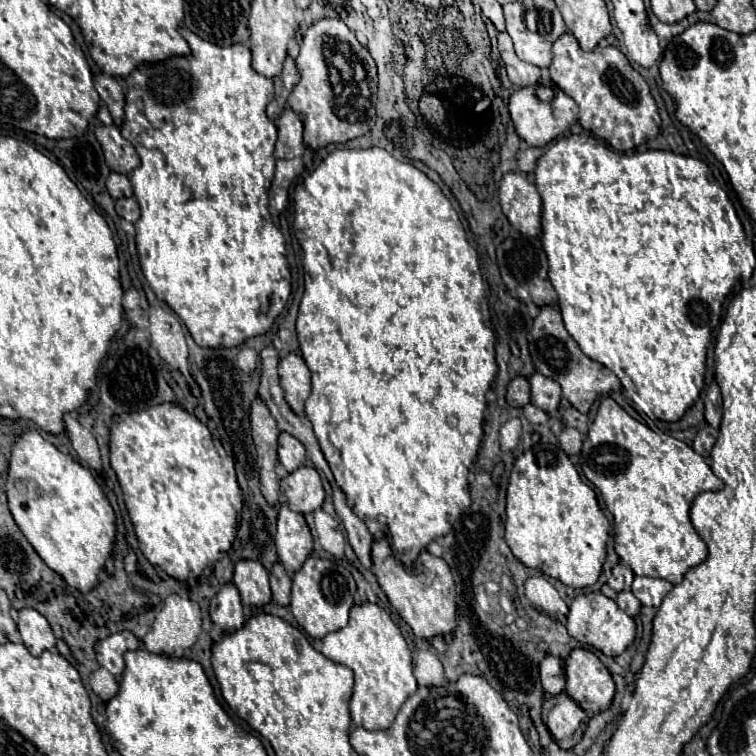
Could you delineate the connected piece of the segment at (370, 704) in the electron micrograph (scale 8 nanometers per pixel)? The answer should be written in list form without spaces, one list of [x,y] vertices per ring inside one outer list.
[[[376,603],[352,605],[348,625],[328,633],[322,639],[322,653],[354,671],[354,693],[350,699],[352,723],[368,731],[386,729],[394,723],[402,703],[416,691],[416,679],[412,675],[412,653],[392,623],[388,613]]]

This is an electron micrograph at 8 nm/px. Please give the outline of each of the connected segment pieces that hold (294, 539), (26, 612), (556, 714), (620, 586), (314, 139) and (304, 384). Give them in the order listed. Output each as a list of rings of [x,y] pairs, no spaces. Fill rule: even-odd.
[[[282,501],[282,507],[278,513],[276,551],[278,551],[280,563],[290,573],[296,573],[312,551],[312,533],[304,517],[300,513],[290,511],[286,501]]]
[[[22,609],[18,619],[18,631],[22,635],[22,643],[32,655],[42,655],[42,651],[52,649],[56,645],[56,637],[46,621],[36,609]]]
[[[566,693],[546,697],[542,719],[562,749],[572,749],[580,739],[590,717]]]
[[[618,564],[612,569],[612,577],[608,579],[608,585],[616,592],[630,591],[634,577],[629,567]]]
[[[330,17],[318,19],[304,31],[300,53],[296,57],[296,65],[300,71],[300,81],[288,97],[288,107],[292,111],[296,111],[304,123],[304,143],[306,145],[310,145],[312,149],[320,149],[330,143],[346,143],[372,129],[372,125],[376,121],[376,113],[374,113],[376,111],[374,109],[376,107],[376,87],[378,87],[376,85],[376,81],[378,81],[376,65],[374,65],[374,59],[370,57],[368,49],[358,43],[354,33],[340,19],[330,19]],[[324,45],[330,45],[330,69],[328,69],[328,63],[324,57]]]
[[[290,353],[278,365],[280,387],[284,389],[284,399],[296,415],[304,415],[304,403],[310,395],[310,371],[298,353]]]

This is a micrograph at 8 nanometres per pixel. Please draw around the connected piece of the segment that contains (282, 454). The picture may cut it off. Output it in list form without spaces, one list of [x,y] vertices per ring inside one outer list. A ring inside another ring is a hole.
[[[280,433],[280,437],[278,437],[278,459],[286,467],[286,471],[296,471],[306,459],[306,449],[290,433]]]

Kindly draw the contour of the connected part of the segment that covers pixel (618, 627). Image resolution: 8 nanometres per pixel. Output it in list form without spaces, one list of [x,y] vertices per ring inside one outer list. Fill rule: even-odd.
[[[582,593],[578,595],[572,603],[570,603],[570,611],[568,611],[568,633],[580,641],[586,643],[598,651],[602,651],[604,655],[620,655],[624,653],[624,649],[634,641],[636,637],[636,623],[632,617],[628,617],[618,605],[616,601],[608,599],[602,593]]]

